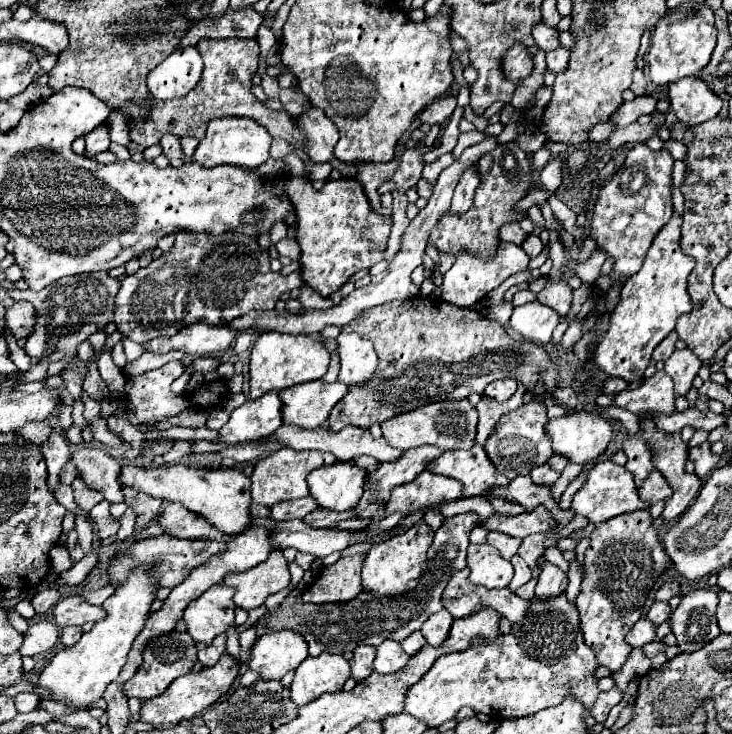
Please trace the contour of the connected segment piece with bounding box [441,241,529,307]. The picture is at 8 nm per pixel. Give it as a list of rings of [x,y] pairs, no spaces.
[[[501,241],[499,249],[495,251],[495,257],[491,261],[479,261],[479,257],[471,257],[471,253],[457,253],[453,267],[443,275],[441,299],[449,301],[457,307],[473,307],[489,291],[497,289],[507,277],[527,269],[527,265],[529,265],[527,253],[515,243],[503,243]]]

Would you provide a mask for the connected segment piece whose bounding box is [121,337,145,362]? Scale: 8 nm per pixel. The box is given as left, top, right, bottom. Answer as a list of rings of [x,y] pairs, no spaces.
[[[123,337],[121,342],[128,362],[137,360],[145,352],[141,344],[135,343],[126,337]]]

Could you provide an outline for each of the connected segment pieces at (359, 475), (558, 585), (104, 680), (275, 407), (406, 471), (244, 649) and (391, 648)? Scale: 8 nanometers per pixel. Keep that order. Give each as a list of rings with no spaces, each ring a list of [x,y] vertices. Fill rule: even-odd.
[[[337,461],[309,473],[309,495],[319,507],[331,511],[349,511],[357,505],[365,487],[365,469],[353,463]]]
[[[545,563],[535,587],[535,599],[559,597],[559,593],[565,593],[565,587],[567,587],[567,575],[559,567]]]
[[[143,567],[135,569],[125,581],[125,585],[119,587],[115,595],[103,603],[107,611],[107,619],[97,621],[89,633],[83,633],[77,645],[59,651],[51,659],[51,663],[43,669],[43,673],[37,679],[37,687],[49,693],[43,699],[53,699],[57,703],[71,707],[73,711],[91,709],[101,699],[105,687],[123,669],[131,645],[145,625],[145,619],[149,615],[149,605],[155,599],[155,591],[157,585],[145,573],[145,569]]]
[[[265,393],[259,401],[247,399],[239,409],[231,411],[229,423],[219,431],[223,443],[253,441],[275,433],[283,425],[279,393]]]
[[[421,445],[419,449],[405,451],[403,457],[399,457],[399,461],[381,463],[373,475],[373,479],[379,483],[377,497],[387,501],[393,487],[413,481],[421,471],[425,471],[427,463],[439,457],[441,453],[443,449],[435,449],[435,445]]]
[[[251,625],[247,631],[243,631],[241,635],[239,635],[239,641],[241,641],[241,663],[245,663],[247,659],[249,659],[249,645],[253,645],[253,641],[255,641],[255,627]]]
[[[383,641],[377,647],[377,657],[375,657],[375,671],[377,673],[395,673],[407,665],[409,655],[401,649],[401,643],[397,641]]]

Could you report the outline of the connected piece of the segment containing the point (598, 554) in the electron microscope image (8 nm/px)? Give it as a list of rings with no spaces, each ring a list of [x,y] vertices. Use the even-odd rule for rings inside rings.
[[[635,511],[601,522],[591,533],[591,545],[585,551],[587,573],[575,605],[587,645],[595,651],[599,665],[611,673],[619,671],[627,661],[631,647],[625,643],[625,635],[639,621],[647,593],[653,589],[657,577],[669,567],[651,521],[649,511]]]

